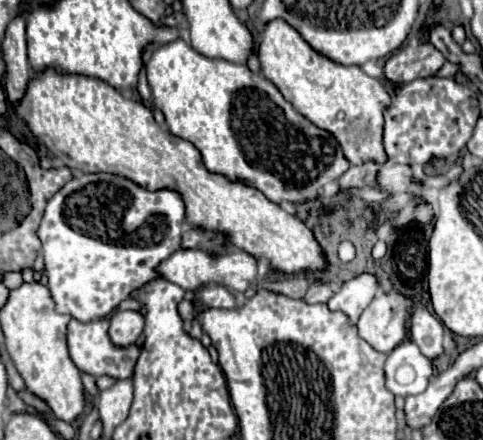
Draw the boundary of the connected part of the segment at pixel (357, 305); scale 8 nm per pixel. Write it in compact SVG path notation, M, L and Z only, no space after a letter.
M362 272L360 276L344 282L338 292L328 300L328 306L330 310L342 310L344 314L348 314L350 322L358 322L362 310L372 302L378 290L380 278L370 272Z

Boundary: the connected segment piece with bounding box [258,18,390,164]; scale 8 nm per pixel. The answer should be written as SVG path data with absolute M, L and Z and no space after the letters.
M282 18L260 26L258 60L260 72L302 116L338 138L350 164L362 164L366 160L386 162L382 150L382 112L390 106L390 96L376 78L366 76L360 66L344 66L316 52Z

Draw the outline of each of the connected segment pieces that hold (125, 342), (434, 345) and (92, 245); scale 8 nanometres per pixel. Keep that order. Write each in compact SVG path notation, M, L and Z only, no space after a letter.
M116 310L110 316L108 336L110 336L112 344L116 344L116 346L122 346L122 348L132 346L138 340L138 336L142 334L142 330L144 330L144 318L138 312Z
M418 306L412 314L412 326L410 326L410 338L418 344L422 354L426 354L430 360L436 360L444 354L444 326L442 322L432 316L426 308Z
M108 172L72 178L50 198L38 228L56 310L84 324L110 316L132 292L160 278L156 268L180 248L184 220L184 200L176 190L150 192Z

